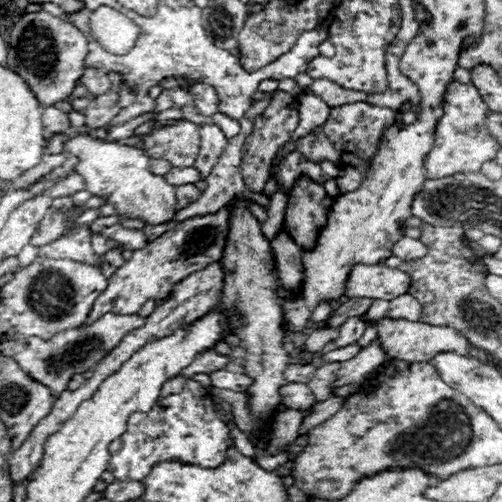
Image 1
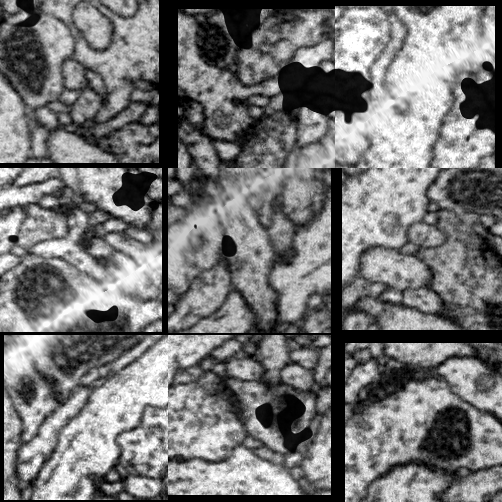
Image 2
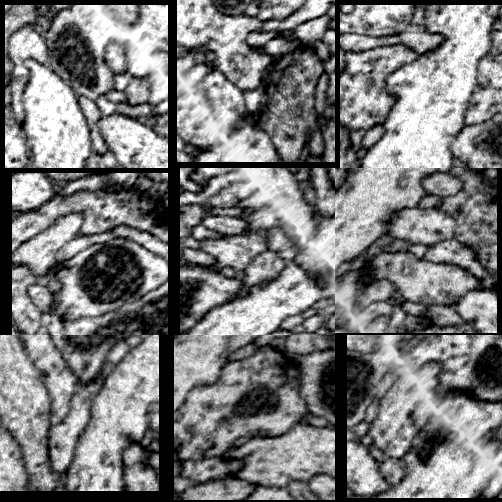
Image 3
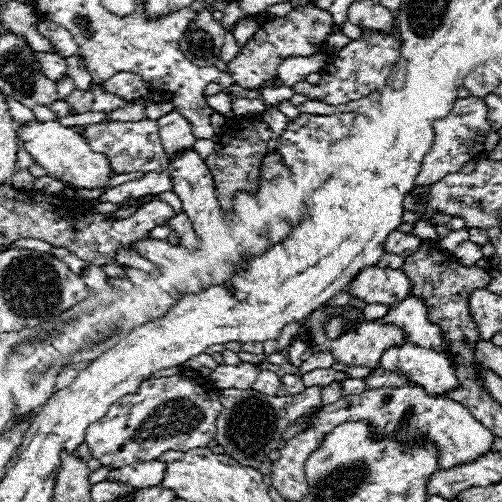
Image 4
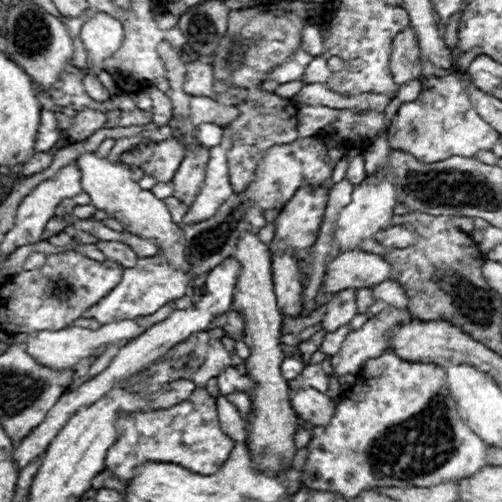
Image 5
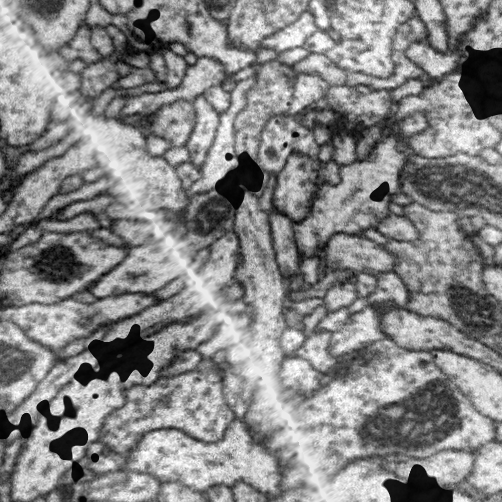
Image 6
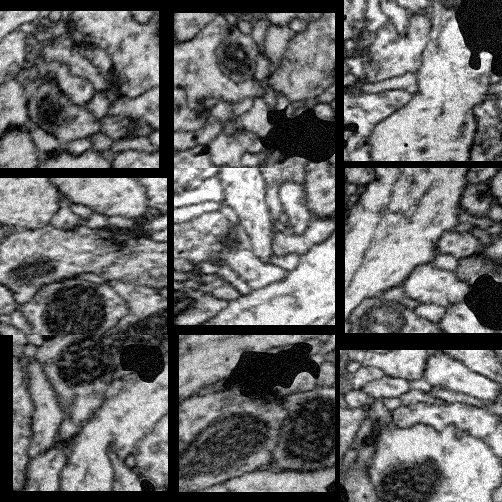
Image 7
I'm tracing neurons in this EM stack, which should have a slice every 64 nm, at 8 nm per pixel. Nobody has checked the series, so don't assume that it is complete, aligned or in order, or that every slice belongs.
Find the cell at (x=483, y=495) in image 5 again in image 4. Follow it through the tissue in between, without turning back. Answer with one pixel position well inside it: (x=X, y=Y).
(x=476, y=499)

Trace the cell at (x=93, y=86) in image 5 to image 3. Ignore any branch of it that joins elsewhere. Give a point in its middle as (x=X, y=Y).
(x=115, y=58)

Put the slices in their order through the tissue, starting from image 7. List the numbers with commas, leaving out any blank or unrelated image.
7, 4, 3, 2, 1, 6, 5

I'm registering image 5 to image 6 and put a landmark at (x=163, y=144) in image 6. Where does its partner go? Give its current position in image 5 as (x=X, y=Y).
(x=151, y=179)

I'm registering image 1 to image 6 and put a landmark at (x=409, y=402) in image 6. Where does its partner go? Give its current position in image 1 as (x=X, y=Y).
(x=422, y=421)

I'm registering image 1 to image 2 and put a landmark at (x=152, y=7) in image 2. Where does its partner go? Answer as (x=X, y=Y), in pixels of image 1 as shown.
(x=177, y=5)

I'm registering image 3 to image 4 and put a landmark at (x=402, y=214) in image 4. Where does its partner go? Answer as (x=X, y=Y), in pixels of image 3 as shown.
(x=455, y=159)

